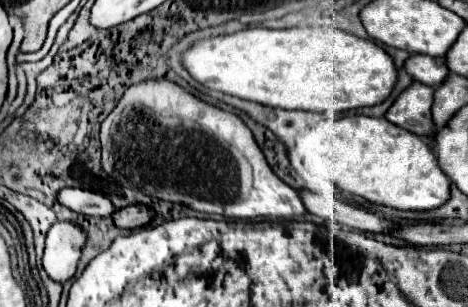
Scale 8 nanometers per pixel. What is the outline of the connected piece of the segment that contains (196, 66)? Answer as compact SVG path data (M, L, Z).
M247 28L229 36L215 36L195 42L183 52L183 64L189 74L203 86L233 94L245 100L267 104L285 110L311 110L311 112L347 112L363 106L375 106L389 98L397 84L397 68L393 58L383 46L373 40L363 40L339 28Z

